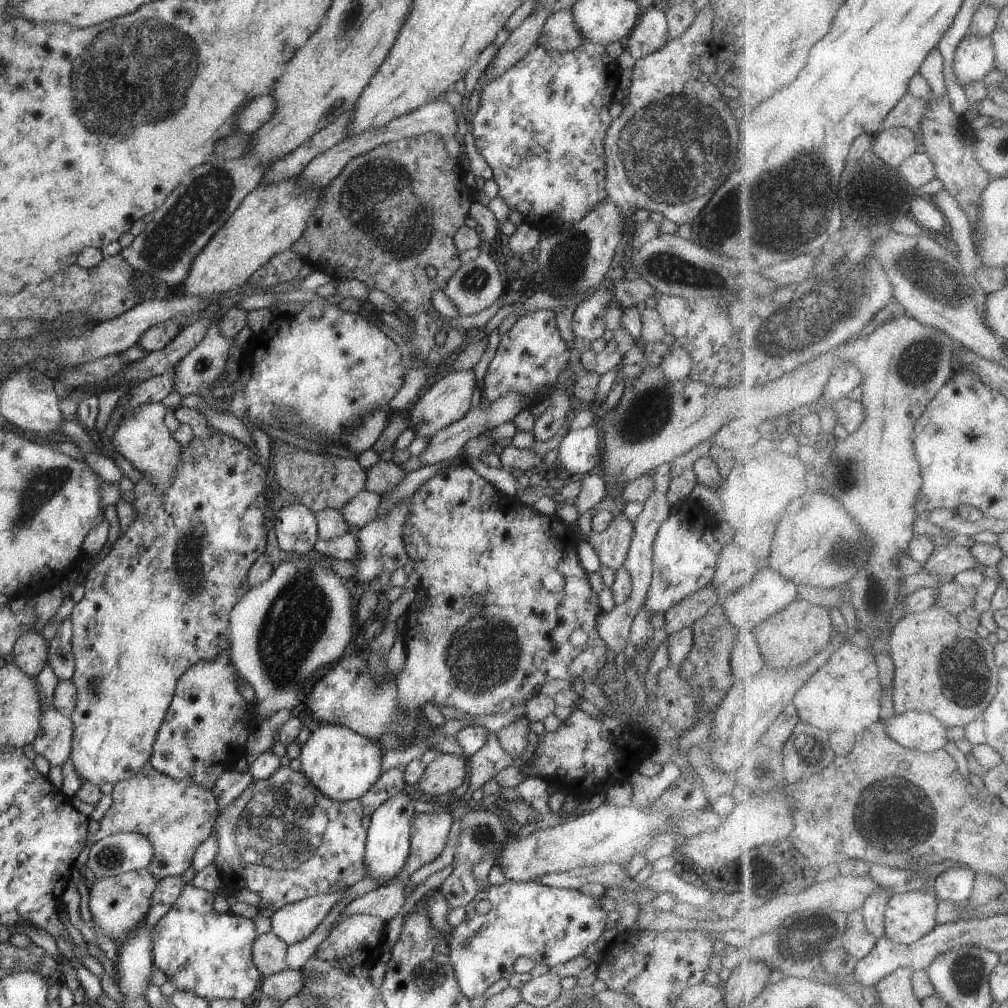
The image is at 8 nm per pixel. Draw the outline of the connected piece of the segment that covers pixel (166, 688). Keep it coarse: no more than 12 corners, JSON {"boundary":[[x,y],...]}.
{"boundary":[[198,409],[83,573],[69,759],[149,762],[266,554],[257,448]]}

